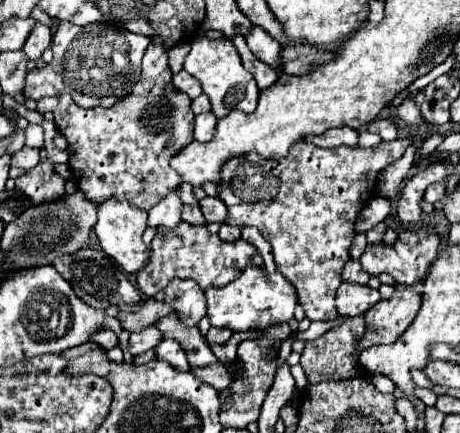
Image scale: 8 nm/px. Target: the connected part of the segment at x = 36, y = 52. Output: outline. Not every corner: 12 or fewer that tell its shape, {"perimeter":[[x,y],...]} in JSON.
{"perimeter":[[36,23],[22,51],[30,61],[50,47],[52,31]]}

